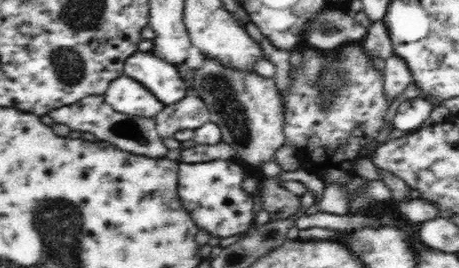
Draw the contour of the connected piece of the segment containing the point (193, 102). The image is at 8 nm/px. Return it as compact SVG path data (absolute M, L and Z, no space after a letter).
M191 92L177 104L164 106L155 119L157 132L162 139L174 137L181 129L195 130L211 121L207 105Z

